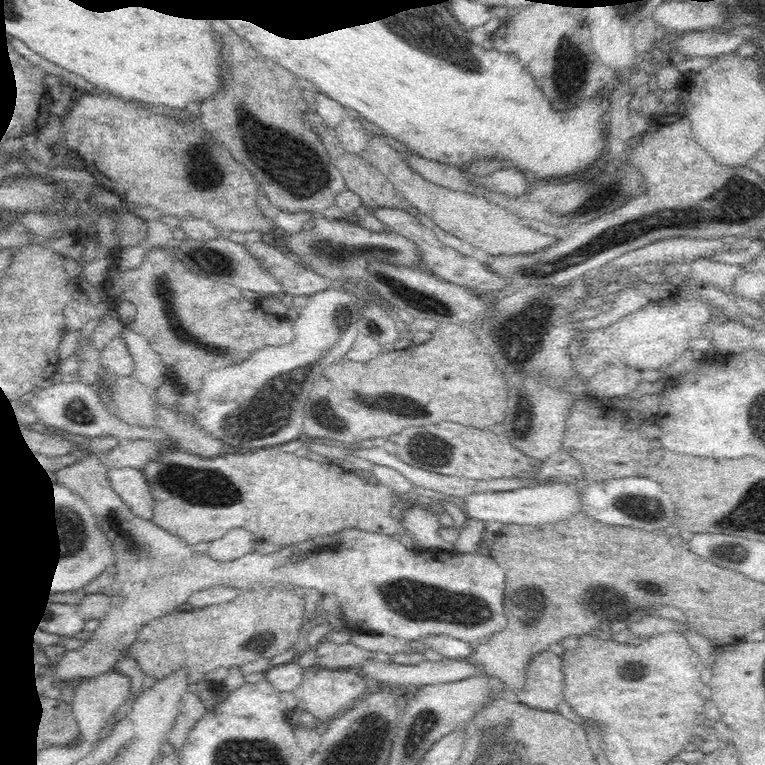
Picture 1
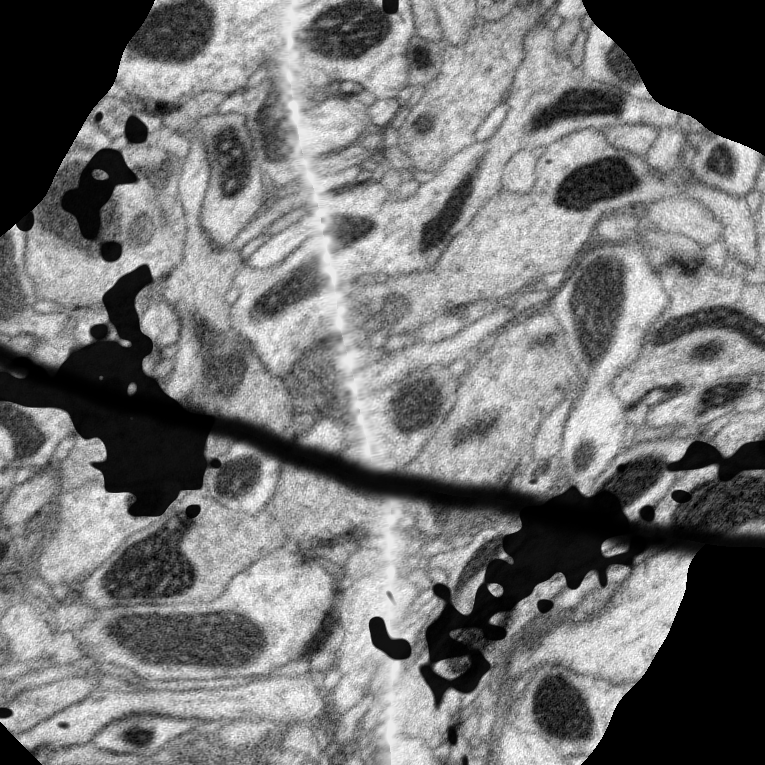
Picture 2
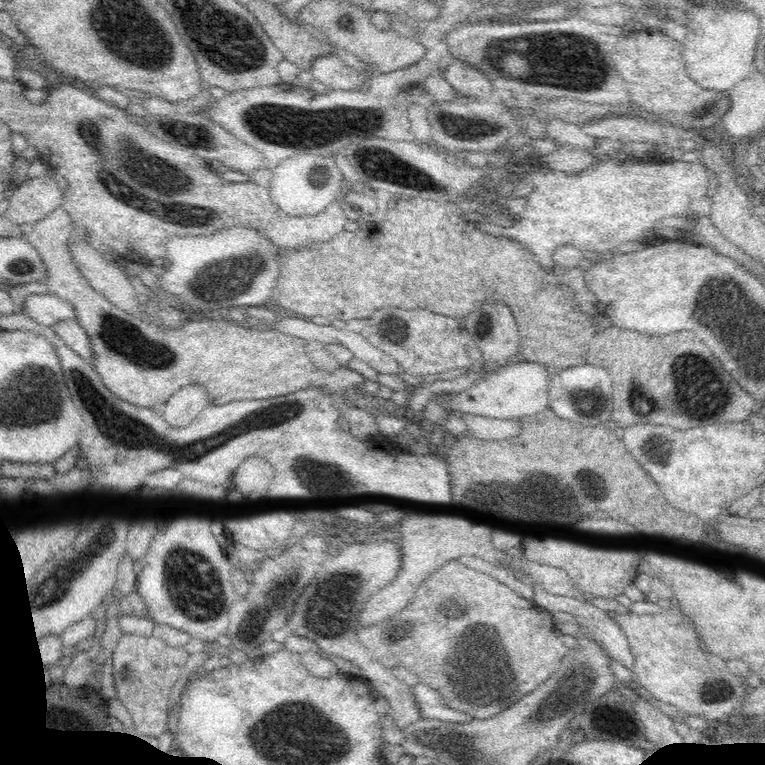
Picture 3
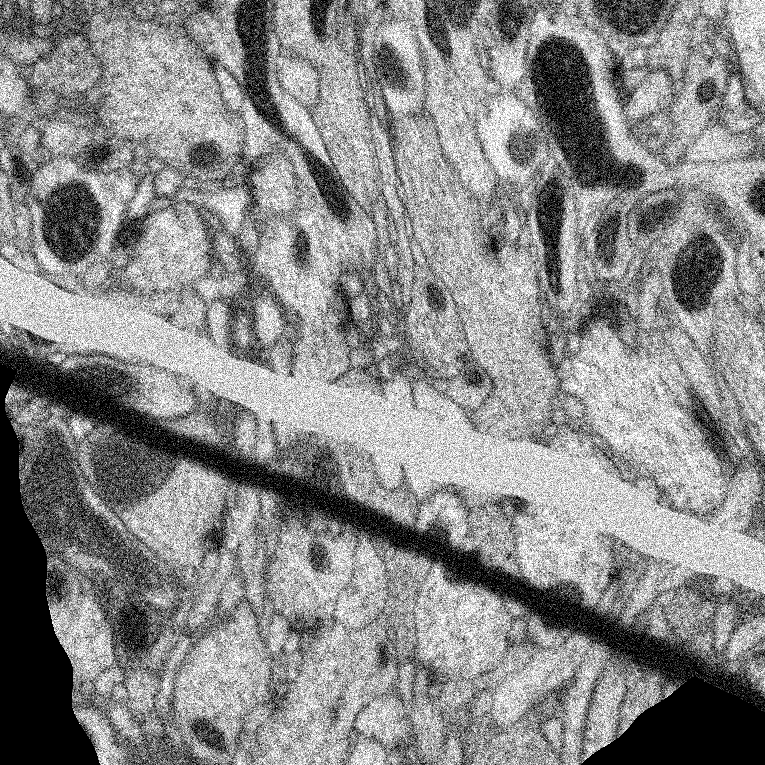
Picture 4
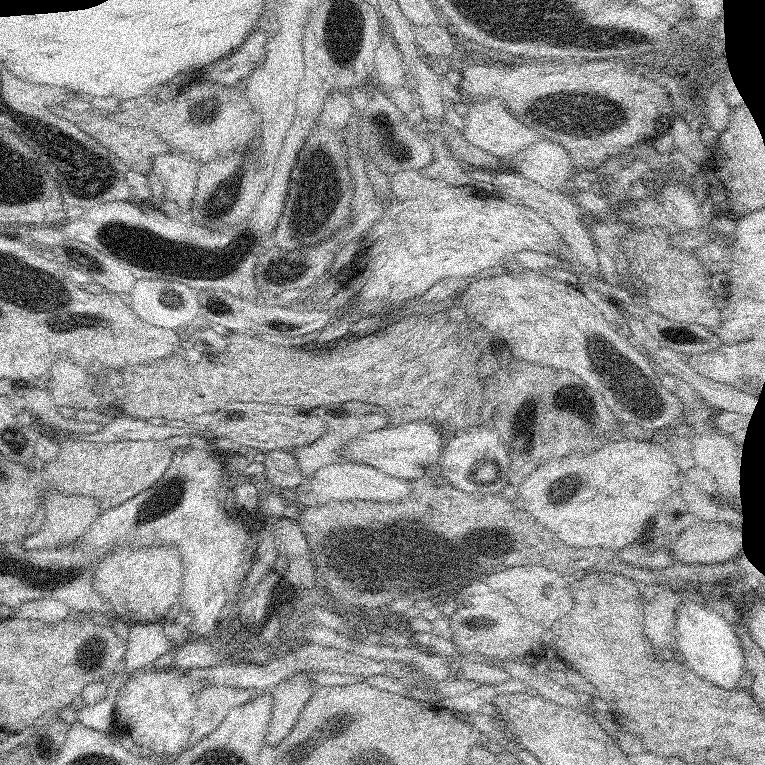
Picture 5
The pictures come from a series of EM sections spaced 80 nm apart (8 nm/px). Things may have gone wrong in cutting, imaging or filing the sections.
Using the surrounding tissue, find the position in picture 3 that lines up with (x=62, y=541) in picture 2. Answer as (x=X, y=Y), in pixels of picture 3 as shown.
(x=730, y=475)

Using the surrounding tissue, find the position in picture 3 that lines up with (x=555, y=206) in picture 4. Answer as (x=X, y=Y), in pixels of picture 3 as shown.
(x=381, y=161)

